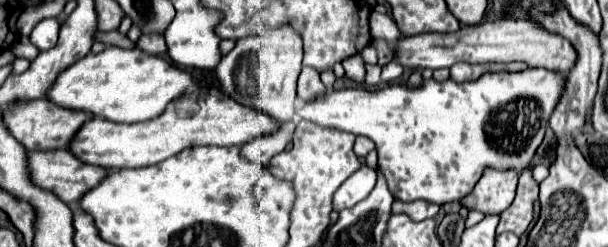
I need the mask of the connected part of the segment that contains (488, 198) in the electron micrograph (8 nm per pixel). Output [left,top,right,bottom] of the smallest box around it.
[462,168,518,216]

